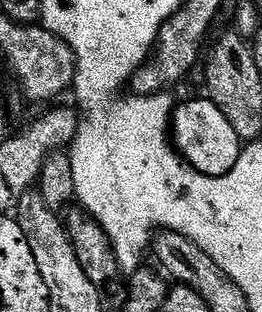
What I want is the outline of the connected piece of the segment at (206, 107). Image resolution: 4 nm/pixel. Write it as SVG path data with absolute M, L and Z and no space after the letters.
M210 99L188 100L181 108L179 105L172 113L170 136L184 163L207 176L229 175L241 163L242 141L234 134L226 114Z

